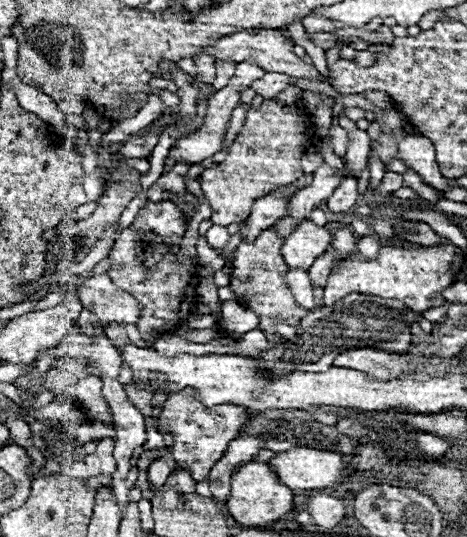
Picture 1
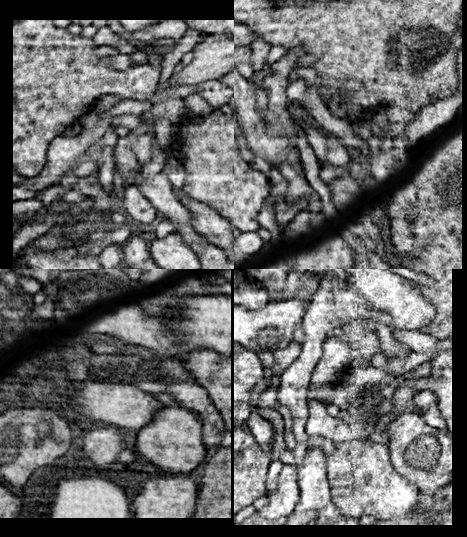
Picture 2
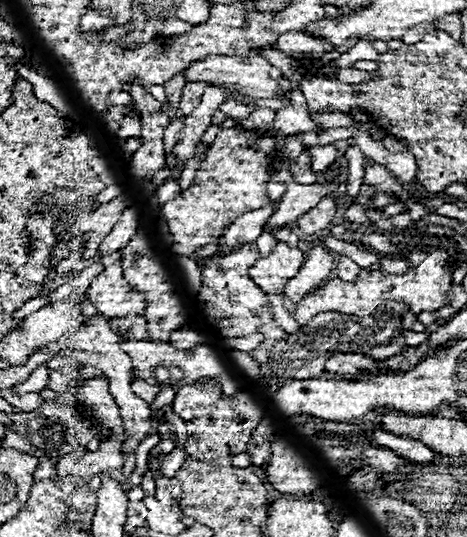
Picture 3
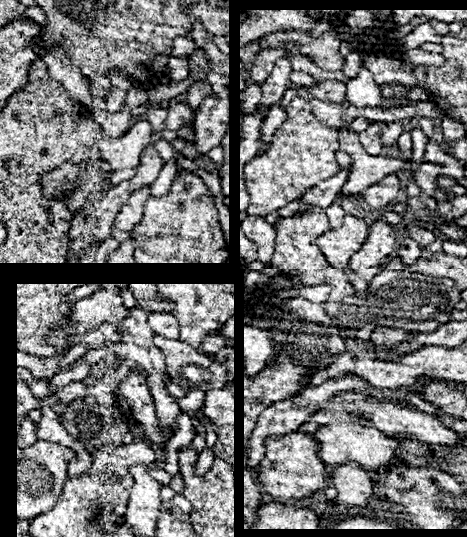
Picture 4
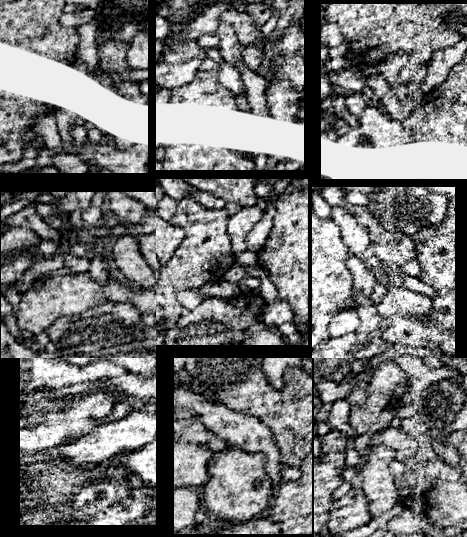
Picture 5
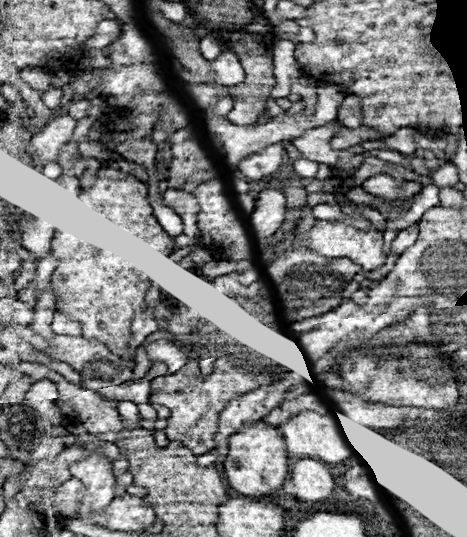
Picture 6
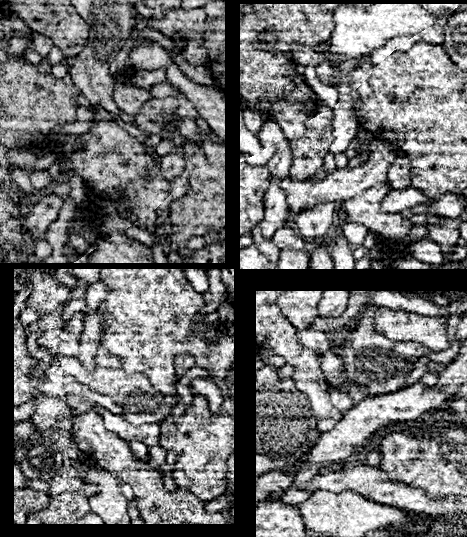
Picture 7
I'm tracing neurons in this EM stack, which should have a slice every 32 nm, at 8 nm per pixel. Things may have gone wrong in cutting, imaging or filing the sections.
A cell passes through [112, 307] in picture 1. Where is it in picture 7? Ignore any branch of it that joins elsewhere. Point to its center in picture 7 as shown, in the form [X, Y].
[96, 293]

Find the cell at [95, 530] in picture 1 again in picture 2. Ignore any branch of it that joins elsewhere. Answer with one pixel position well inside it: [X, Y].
[314, 489]

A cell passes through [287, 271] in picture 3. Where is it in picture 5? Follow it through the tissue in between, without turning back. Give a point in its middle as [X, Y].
[162, 237]

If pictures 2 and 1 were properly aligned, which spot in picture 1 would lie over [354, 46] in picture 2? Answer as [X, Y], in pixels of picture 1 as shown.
[113, 51]

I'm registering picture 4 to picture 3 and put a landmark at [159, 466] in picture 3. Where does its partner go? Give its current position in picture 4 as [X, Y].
[190, 465]

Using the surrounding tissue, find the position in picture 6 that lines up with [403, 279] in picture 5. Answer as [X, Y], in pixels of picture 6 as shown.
[0, 290]

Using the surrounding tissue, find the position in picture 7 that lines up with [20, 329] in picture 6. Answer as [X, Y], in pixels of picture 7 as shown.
[65, 361]

